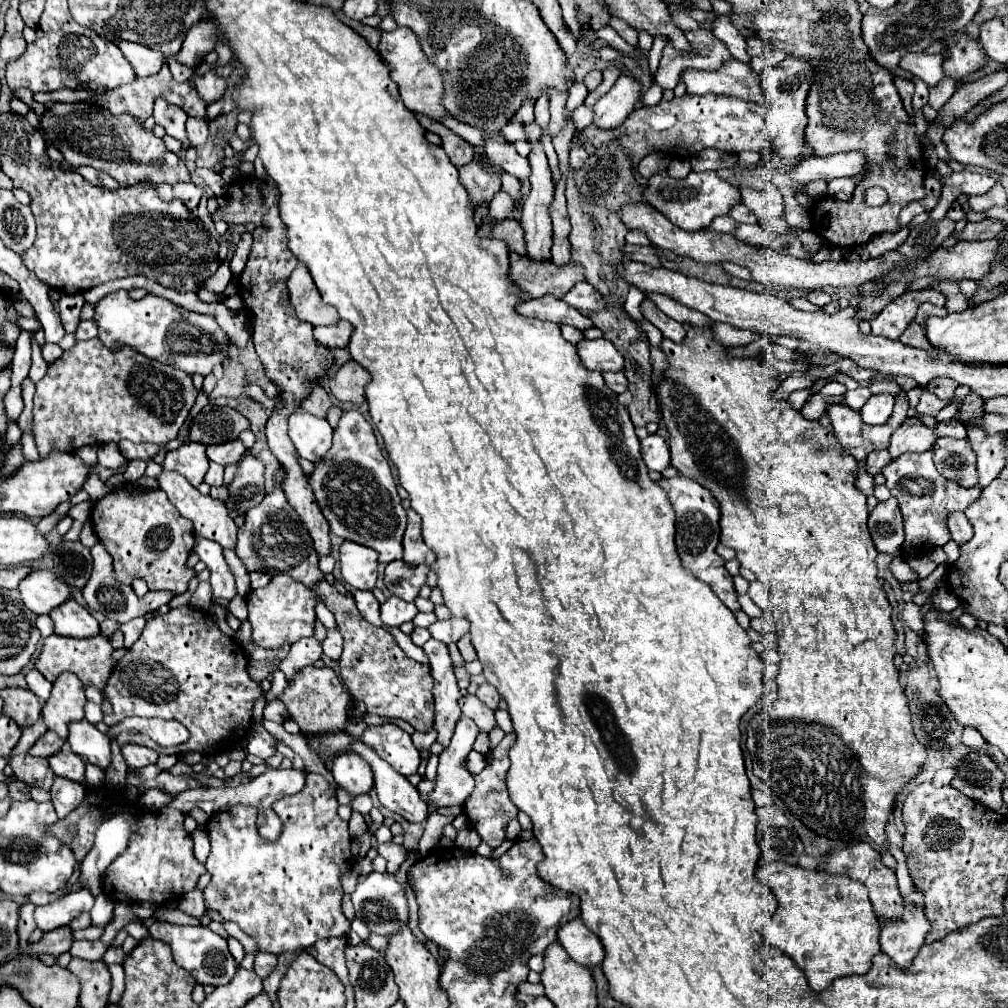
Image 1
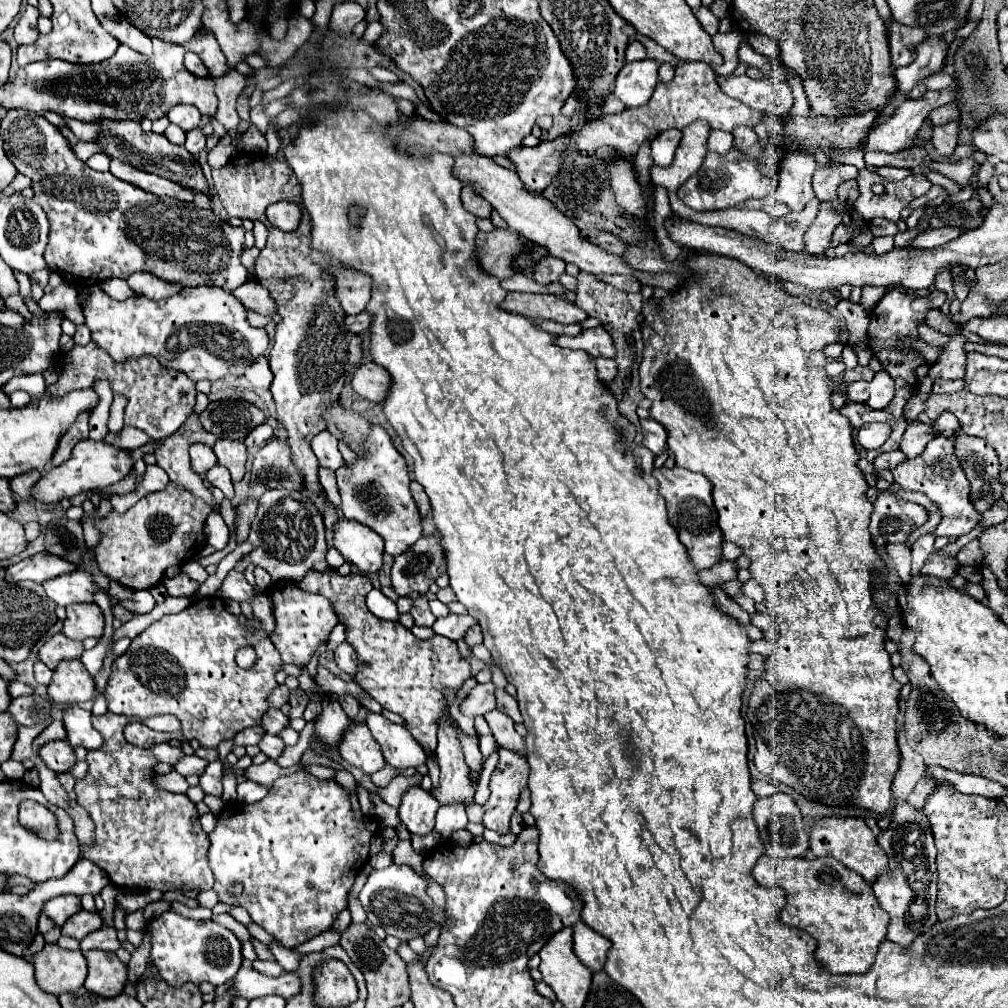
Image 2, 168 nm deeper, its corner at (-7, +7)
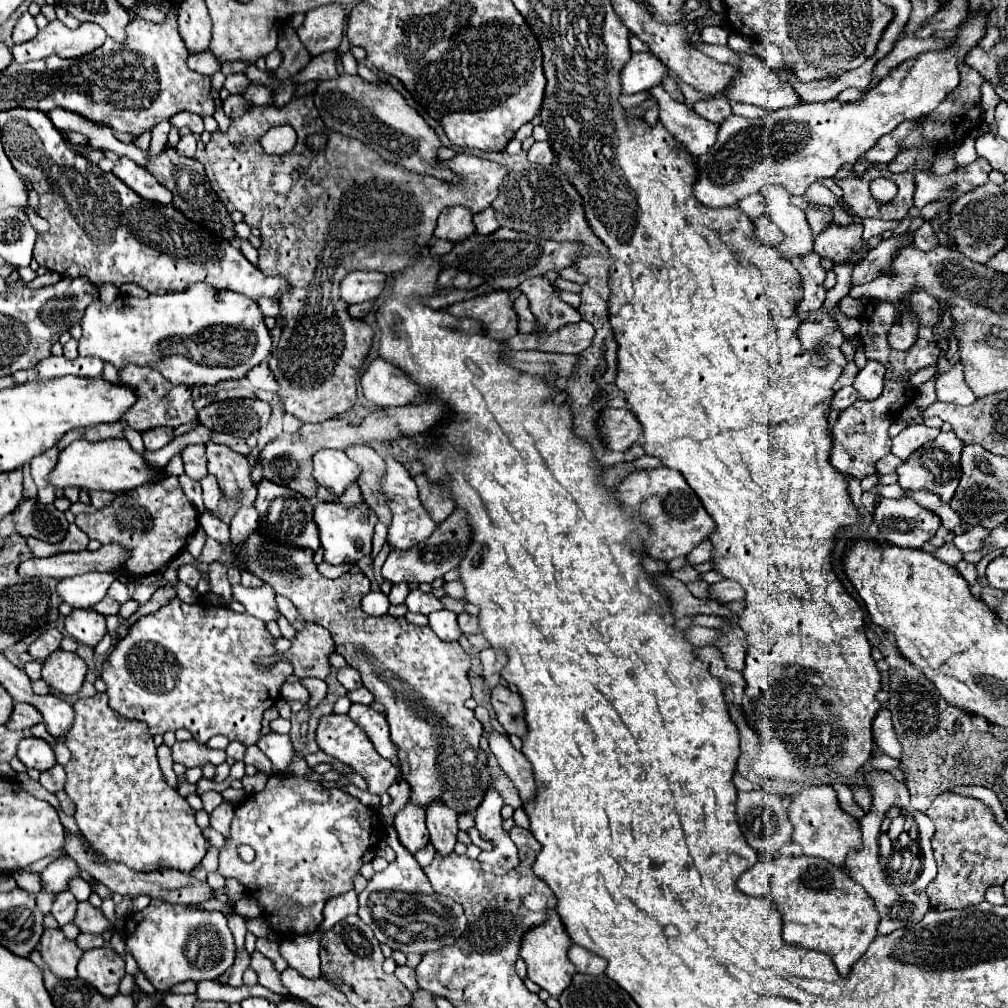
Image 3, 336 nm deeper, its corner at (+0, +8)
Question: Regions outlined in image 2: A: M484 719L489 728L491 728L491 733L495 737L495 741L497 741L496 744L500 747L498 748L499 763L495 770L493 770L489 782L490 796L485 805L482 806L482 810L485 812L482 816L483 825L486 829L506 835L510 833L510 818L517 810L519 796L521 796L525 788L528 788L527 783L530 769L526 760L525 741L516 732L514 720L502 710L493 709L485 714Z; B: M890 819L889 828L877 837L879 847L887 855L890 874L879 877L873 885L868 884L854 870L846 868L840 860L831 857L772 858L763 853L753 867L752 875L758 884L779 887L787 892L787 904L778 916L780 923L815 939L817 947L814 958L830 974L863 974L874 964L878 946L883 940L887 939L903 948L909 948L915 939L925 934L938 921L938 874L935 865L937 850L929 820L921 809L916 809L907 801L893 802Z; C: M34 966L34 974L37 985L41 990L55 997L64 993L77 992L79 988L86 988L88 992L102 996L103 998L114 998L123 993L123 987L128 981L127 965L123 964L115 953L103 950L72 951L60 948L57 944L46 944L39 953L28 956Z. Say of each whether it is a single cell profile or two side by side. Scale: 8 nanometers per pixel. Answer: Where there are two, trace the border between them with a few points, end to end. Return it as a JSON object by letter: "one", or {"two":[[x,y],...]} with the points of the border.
{"A":{"two":[[499,747],[507,747],[525,755]]},"B":{"two":[[872,885],[872,892],[876,900],[888,916],[885,932],[886,938]]},"C":{"two":[[82,951],[87,969],[83,983],[84,986]]}}

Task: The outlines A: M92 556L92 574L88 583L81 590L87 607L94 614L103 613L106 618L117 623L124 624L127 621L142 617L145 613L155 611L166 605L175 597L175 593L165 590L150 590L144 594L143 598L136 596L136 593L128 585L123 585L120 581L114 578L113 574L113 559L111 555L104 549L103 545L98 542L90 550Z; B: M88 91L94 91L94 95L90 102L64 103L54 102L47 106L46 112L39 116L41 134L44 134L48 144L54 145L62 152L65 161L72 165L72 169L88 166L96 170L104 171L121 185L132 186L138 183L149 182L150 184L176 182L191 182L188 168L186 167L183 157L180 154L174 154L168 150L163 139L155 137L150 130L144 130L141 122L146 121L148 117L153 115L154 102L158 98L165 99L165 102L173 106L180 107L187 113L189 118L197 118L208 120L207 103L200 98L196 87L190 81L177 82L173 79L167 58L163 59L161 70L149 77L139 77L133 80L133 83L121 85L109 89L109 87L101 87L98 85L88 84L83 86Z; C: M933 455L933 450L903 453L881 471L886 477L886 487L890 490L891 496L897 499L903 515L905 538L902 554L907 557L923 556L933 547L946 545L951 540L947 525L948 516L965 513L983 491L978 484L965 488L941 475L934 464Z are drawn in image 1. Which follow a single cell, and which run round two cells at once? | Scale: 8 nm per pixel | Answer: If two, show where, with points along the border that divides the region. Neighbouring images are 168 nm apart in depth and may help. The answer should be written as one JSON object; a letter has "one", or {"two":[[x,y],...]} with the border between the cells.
{"A":"one","B":{"two":[[90,101],[112,114],[127,113],[140,122]]},"C":"one"}

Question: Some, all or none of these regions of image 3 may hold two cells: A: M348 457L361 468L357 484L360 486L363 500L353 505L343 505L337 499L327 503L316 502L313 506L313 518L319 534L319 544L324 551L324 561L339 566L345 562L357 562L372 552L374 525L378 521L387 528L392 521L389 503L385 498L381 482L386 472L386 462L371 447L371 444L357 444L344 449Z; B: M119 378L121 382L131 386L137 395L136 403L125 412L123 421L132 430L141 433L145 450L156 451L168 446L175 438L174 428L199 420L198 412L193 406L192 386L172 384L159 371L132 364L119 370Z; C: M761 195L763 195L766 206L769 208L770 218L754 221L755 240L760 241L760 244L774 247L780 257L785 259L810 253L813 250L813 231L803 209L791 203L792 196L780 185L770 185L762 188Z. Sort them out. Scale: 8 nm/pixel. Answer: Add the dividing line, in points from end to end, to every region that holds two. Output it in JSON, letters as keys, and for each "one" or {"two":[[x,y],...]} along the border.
{"A":{"two":[[362,500],[370,507],[379,520]]},"B":{"two":[[173,428],[169,425],[154,426],[141,434]]},"C":{"two":[[770,217],[783,232],[784,236],[774,247]]}}

